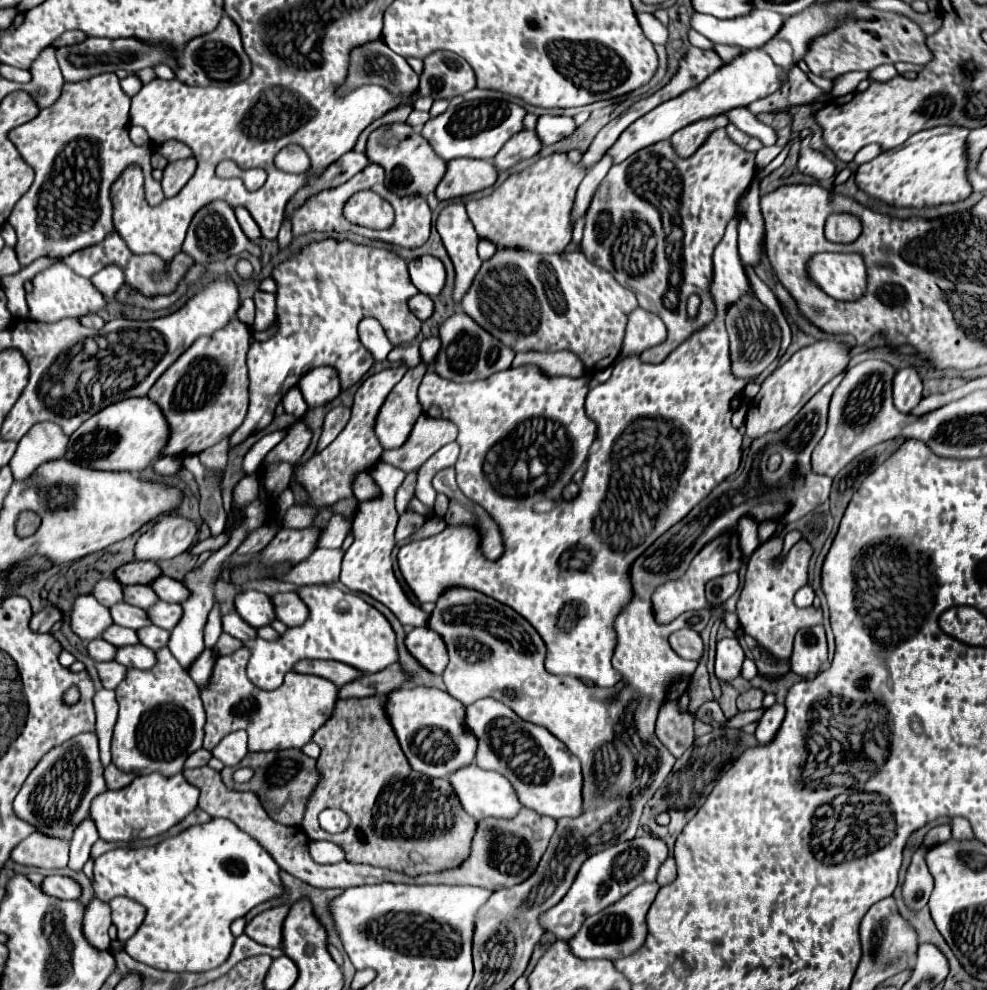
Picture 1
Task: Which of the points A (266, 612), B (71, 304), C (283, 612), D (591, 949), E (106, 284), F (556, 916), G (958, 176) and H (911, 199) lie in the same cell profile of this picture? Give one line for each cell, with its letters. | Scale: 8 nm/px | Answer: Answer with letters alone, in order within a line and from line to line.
A
B
C
D
E
F
G H

